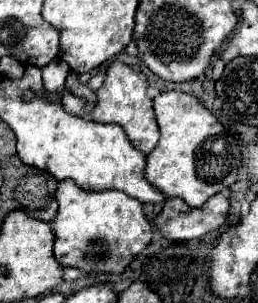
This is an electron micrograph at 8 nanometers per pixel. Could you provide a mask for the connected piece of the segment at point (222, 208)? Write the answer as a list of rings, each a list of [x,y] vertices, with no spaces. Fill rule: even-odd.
[[[218,193],[210,197],[202,207],[190,209],[182,199],[168,197],[162,211],[156,215],[156,225],[170,241],[200,239],[210,231],[216,231],[228,215],[228,197]]]

